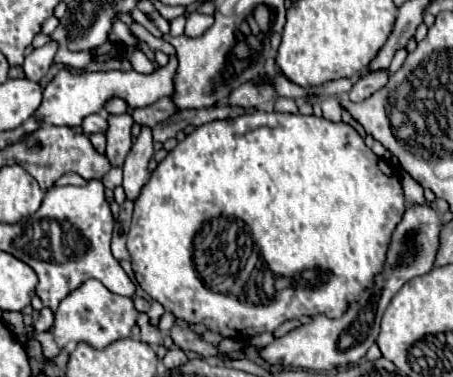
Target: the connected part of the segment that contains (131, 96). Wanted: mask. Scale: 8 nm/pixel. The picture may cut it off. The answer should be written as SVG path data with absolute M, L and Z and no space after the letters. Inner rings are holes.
M171 56L169 65L159 67L153 75L143 75L137 71L109 71L109 73L71 73L71 69L61 69L57 77L43 91L43 105L35 113L43 123L49 125L67 125L77 127L87 115L101 113L103 105L111 97L121 97L129 107L147 107L161 97L173 93L173 75L178 67L178 59Z

